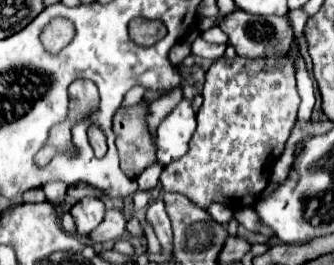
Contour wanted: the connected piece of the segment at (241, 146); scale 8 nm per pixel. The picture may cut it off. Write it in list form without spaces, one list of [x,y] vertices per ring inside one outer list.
[[[290,55],[270,57],[270,59],[218,59],[206,73],[206,83],[202,89],[204,103],[198,111],[198,127],[190,141],[190,151],[164,167],[160,183],[164,191],[182,193],[198,207],[208,209],[210,203],[222,203],[232,211],[242,207],[252,207],[262,191],[270,183],[270,167],[282,155],[284,143],[296,123],[296,113],[300,105],[300,95],[296,89],[296,69]]]

